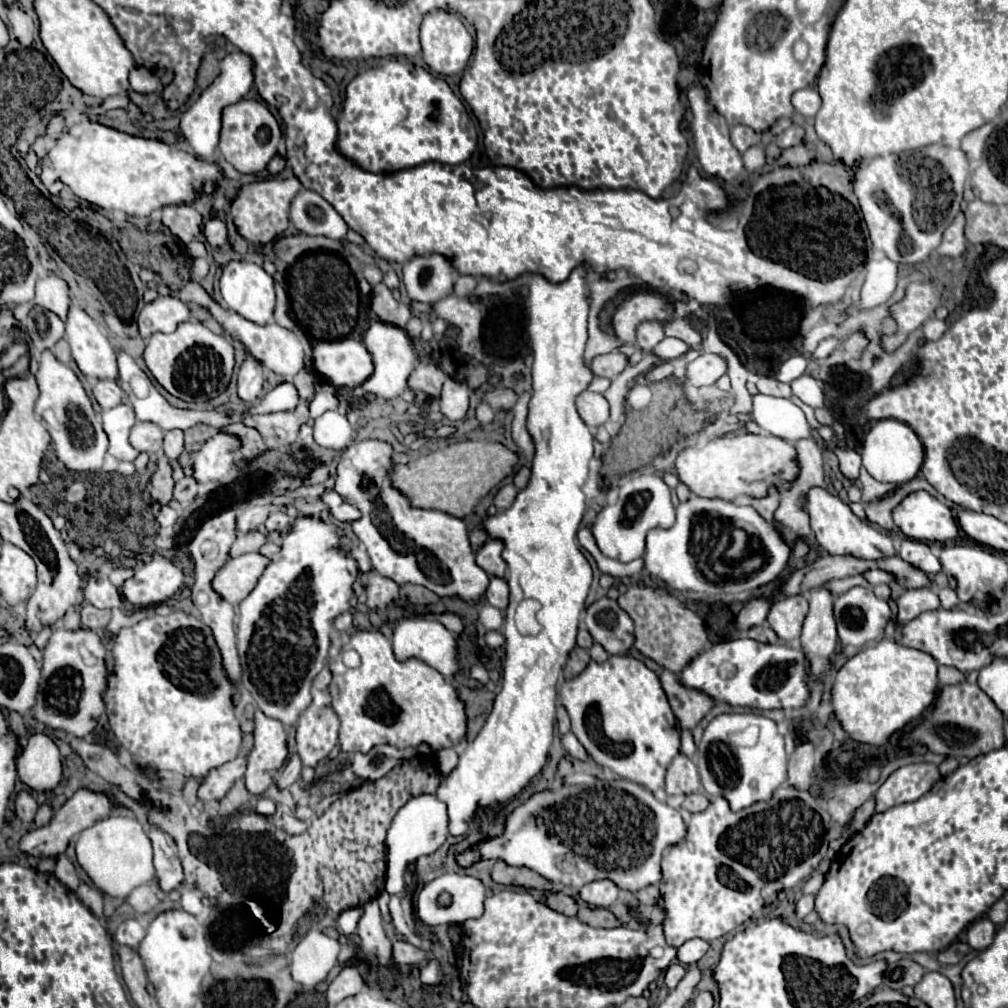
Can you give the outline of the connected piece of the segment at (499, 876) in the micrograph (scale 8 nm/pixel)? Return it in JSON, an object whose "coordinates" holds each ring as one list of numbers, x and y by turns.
{"coordinates":[[495,862,491,878,505,886,521,886,521,888,537,888,537,890,551,890,551,882,529,868,513,868,505,862]]}

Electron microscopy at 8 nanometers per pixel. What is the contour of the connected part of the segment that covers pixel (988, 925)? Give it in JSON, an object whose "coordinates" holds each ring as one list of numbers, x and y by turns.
{"coordinates":[[979,918,967,930,967,942,975,950,985,950,995,936,995,924,989,918]]}

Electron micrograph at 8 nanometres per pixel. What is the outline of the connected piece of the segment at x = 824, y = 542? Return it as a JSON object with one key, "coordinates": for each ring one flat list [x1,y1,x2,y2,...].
{"coordinates":[[811,488,809,496,807,496,807,510,811,516,811,528,817,536,817,542,829,554,849,554,849,556,855,556,861,560,881,560,883,554,895,556,893,540,889,534,873,528,869,522,859,520,843,500,829,494,827,490]]}

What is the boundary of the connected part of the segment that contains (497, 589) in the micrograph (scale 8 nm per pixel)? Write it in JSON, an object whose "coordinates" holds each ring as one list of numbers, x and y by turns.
{"coordinates":[[493,576,491,582,489,582,489,588,487,588,487,592,485,592,485,598,487,598,487,602,493,604,495,608,505,610,507,604,509,604,509,586,507,586,507,582,505,582,503,578,495,578,495,576]]}

